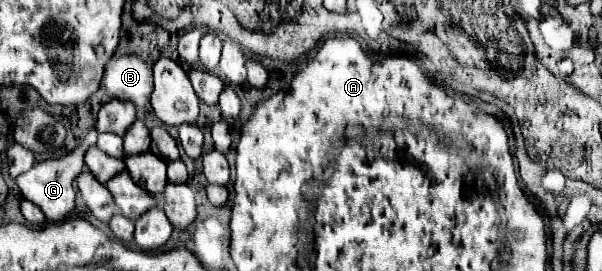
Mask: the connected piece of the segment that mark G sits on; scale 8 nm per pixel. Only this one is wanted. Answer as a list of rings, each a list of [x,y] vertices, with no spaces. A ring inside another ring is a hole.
[[[93,129],[83,141],[81,145],[65,155],[65,157],[59,157],[59,159],[47,159],[47,161],[41,161],[37,163],[35,167],[31,167],[27,173],[19,175],[17,177],[17,185],[21,189],[21,195],[29,201],[33,201],[49,221],[57,223],[57,221],[63,221],[69,213],[73,213],[75,209],[75,197],[77,197],[77,191],[75,191],[75,179],[79,177],[79,173],[83,171],[83,155],[85,155],[85,149],[87,145],[95,145],[97,141],[97,131]]]

